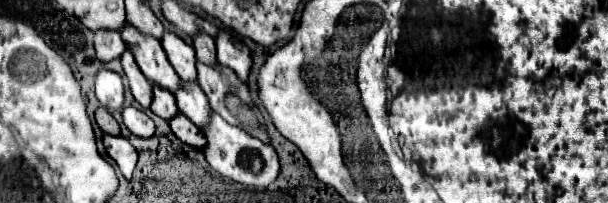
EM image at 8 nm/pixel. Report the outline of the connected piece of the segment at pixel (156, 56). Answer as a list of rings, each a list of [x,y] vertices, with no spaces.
[[[126,22],[126,28],[122,32],[122,40],[132,50],[134,58],[136,58],[136,64],[140,66],[142,74],[154,86],[160,86],[160,88],[164,88],[168,92],[176,92],[178,90],[180,76],[176,76],[176,70],[168,62],[166,52],[164,52],[162,44],[156,38],[144,36],[144,34],[136,34],[136,30]]]

